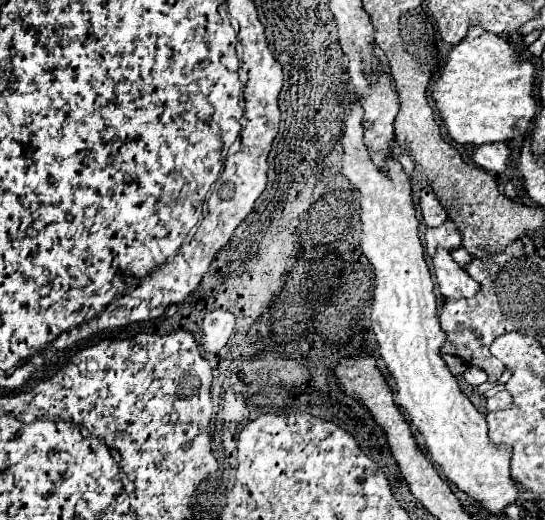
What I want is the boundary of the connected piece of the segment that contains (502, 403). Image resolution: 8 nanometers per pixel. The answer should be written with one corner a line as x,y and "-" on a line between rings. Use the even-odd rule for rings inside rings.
500,391
494,397
486,399
486,409
490,409
490,411
494,411
494,409
506,409
506,407
510,407
510,403
514,403
510,399
510,393
508,391

